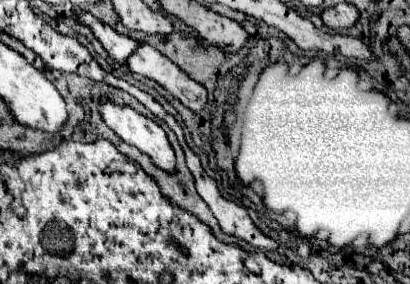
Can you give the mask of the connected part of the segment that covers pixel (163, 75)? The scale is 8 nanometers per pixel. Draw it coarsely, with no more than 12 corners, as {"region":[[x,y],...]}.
{"region":[[150,44],[126,64],[158,82],[192,112],[204,108],[206,88],[186,78]]}

